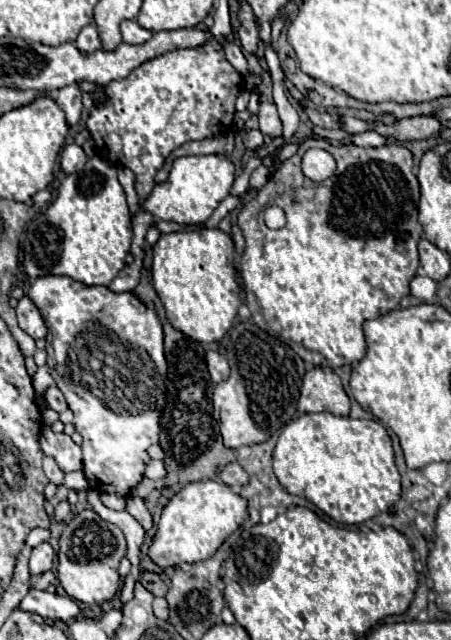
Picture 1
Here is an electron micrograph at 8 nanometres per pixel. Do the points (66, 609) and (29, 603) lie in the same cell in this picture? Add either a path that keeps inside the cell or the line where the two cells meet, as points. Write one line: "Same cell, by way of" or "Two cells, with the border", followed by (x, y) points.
Same cell, by way of (64, 608), (42, 603)

